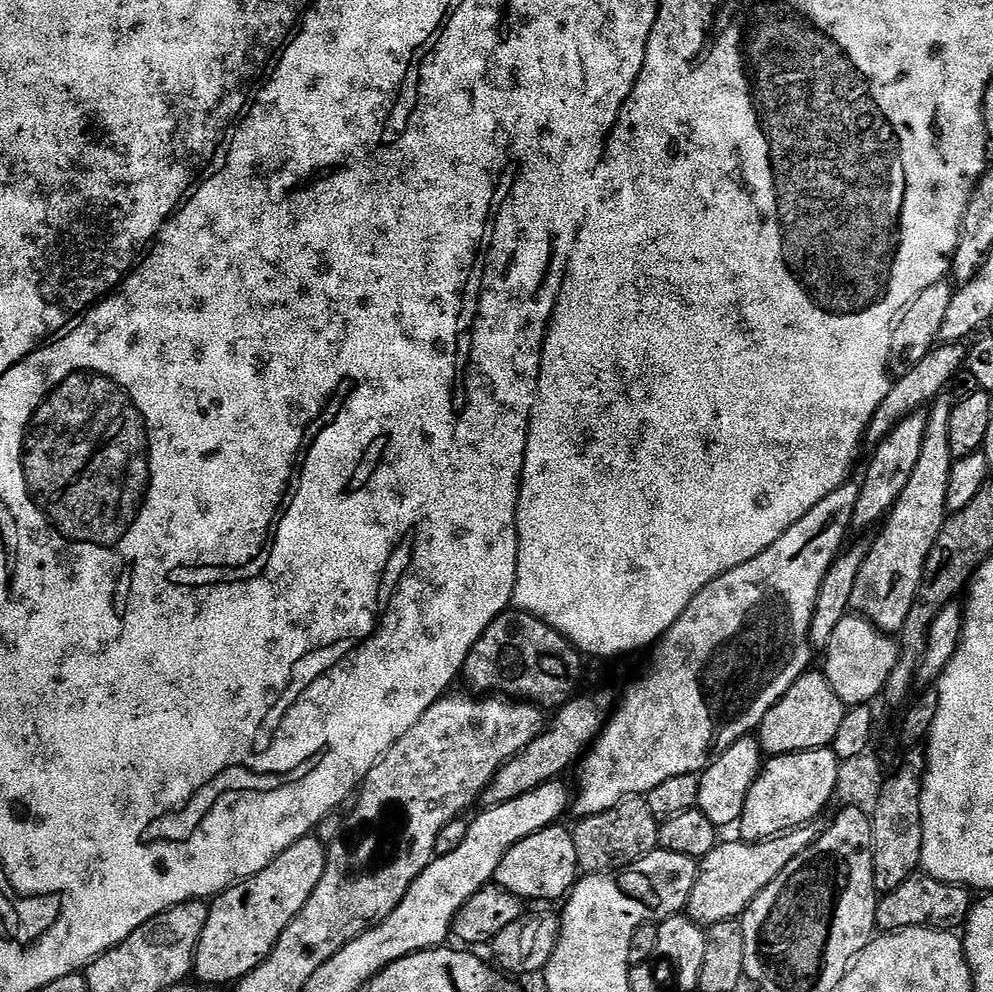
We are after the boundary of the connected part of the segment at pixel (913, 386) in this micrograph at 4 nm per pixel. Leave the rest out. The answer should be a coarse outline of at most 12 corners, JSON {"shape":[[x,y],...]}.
{"shape":[[937,343],[893,383],[867,443],[921,411],[961,371],[963,343]]}

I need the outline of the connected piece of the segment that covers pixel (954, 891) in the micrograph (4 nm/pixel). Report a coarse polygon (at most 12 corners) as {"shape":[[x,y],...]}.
{"shape":[[927,874],[879,897],[876,926],[956,930],[969,889]]}

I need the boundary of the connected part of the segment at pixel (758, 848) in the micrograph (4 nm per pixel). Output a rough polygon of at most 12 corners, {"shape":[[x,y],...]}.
{"shape":[[812,826],[717,843],[686,914],[735,920],[816,841]]}

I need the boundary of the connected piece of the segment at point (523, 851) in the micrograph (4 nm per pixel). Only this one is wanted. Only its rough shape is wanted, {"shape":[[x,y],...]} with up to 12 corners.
{"shape":[[569,829],[510,846],[495,883],[520,900],[563,901],[582,869]]}

